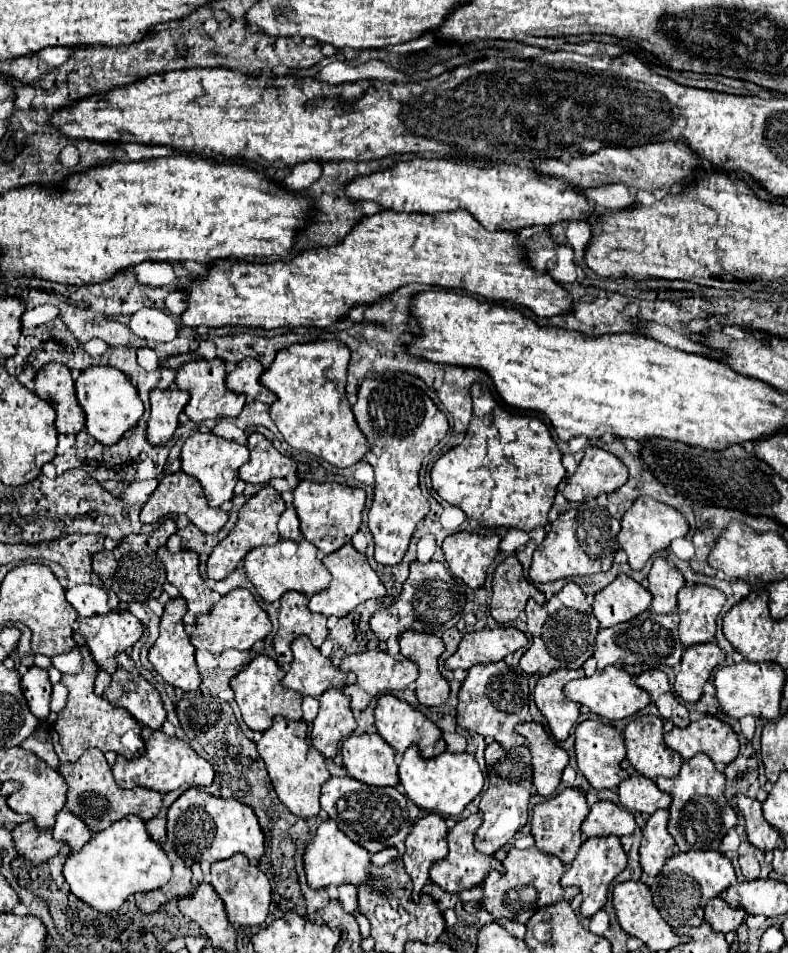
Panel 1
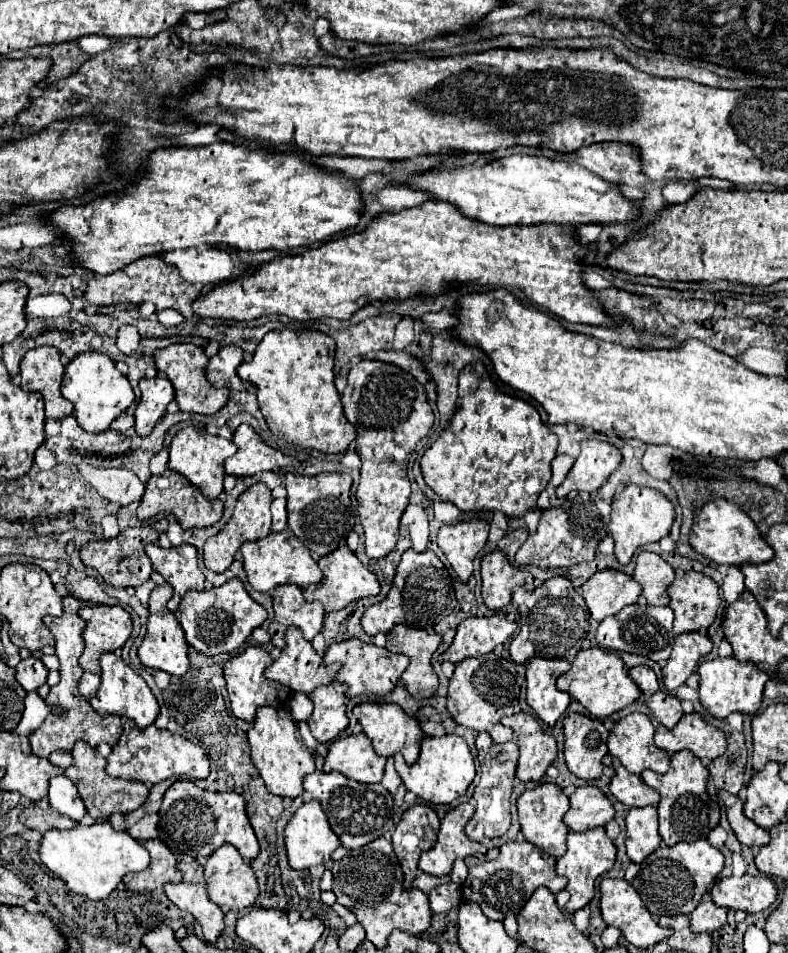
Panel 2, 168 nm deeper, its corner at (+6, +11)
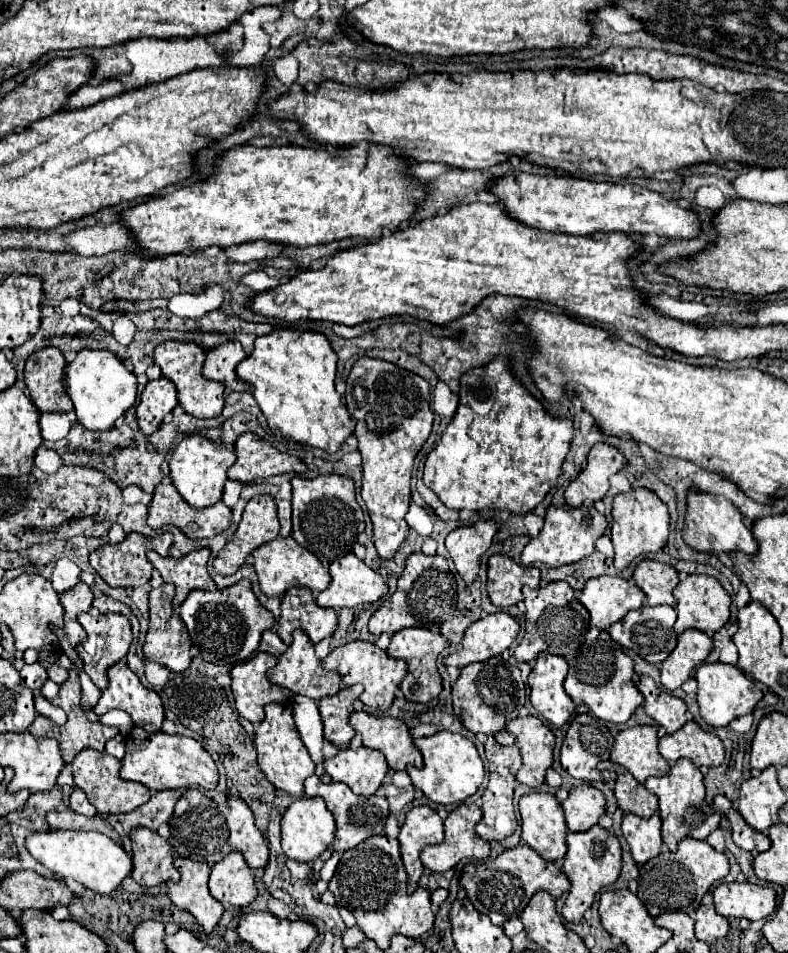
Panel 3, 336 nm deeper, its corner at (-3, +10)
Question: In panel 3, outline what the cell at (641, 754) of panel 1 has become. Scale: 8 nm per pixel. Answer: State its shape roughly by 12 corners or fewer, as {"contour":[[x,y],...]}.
{"contour":[[637,725],[615,737],[611,761],[639,783],[663,777],[657,727]]}

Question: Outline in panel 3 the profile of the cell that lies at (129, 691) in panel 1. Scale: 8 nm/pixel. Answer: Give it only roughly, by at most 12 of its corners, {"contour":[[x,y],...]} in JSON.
{"contour":[[115,663],[93,711],[121,709],[137,727],[161,731],[161,697]]}

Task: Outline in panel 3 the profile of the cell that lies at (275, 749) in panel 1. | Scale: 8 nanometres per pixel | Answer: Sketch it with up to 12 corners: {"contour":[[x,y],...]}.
{"contour":[[271,703],[255,731],[259,769],[295,797],[315,765],[291,703]]}

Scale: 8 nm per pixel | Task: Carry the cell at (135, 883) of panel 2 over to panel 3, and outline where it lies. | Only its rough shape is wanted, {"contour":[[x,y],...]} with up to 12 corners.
{"contour":[[135,827],[133,879],[141,885],[179,881],[167,839]]}

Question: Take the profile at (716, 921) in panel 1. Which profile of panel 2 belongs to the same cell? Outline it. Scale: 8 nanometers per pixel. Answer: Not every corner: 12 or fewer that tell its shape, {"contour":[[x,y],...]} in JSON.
{"contour":[[706,892],[690,914],[692,932],[714,932],[728,910]]}

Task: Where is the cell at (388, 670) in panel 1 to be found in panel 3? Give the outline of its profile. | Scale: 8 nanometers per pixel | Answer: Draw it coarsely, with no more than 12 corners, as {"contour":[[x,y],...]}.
{"contour":[[367,641],[333,649],[323,667],[363,683],[363,705],[387,711],[407,663]]}

